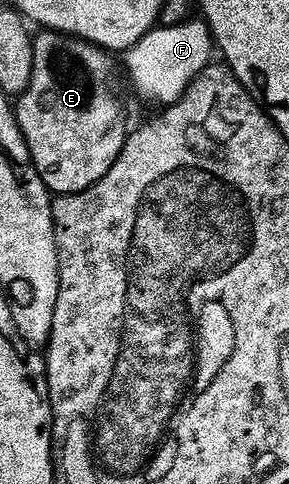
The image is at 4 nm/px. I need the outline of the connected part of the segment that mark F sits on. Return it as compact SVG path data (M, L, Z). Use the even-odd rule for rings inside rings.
M189 19L177 25L157 24L127 49L122 65L128 68L132 83L142 96L165 105L181 98L194 78L213 60L212 53L214 57L214 42L208 25L203 19Z

